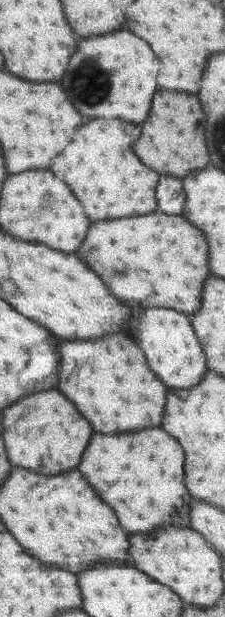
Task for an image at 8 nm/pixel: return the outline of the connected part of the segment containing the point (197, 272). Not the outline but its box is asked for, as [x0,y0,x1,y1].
[77,210,209,314]

